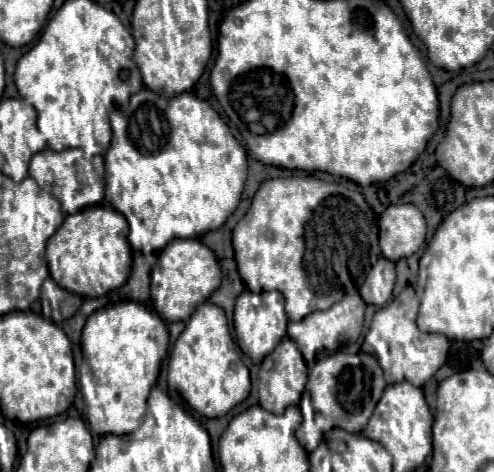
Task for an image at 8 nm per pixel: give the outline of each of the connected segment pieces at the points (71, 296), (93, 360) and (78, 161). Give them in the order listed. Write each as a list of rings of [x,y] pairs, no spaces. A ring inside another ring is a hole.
[[[50,277],[42,285],[40,299],[42,299],[42,313],[44,313],[44,317],[52,319],[54,323],[70,319],[82,305],[82,297],[80,295],[64,291]]]
[[[122,301],[94,311],[81,335],[83,361],[79,388],[90,429],[98,435],[126,435],[138,429],[146,415],[146,401],[156,383],[160,363],[169,351],[169,334],[160,315],[144,303]]]
[[[44,149],[36,153],[30,161],[30,177],[34,177],[38,183],[52,185],[52,193],[60,201],[66,215],[72,215],[90,205],[98,205],[104,199],[104,159],[96,155],[86,161],[82,149],[66,149],[60,153]]]

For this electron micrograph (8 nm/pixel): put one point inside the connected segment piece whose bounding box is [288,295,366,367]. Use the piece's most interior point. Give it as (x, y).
(327, 330)

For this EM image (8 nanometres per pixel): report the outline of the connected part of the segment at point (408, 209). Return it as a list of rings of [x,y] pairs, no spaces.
[[[412,203],[390,205],[380,215],[380,249],[386,259],[414,255],[426,241],[424,215]]]

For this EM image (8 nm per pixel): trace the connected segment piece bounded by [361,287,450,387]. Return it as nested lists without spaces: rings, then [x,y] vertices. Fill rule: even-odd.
[[[408,287],[390,305],[376,311],[370,329],[364,337],[361,350],[376,355],[387,384],[410,381],[412,385],[422,387],[446,363],[450,341],[444,335],[422,333],[416,325],[416,315],[418,315],[418,297],[414,289]],[[376,345],[380,347],[378,353]]]

